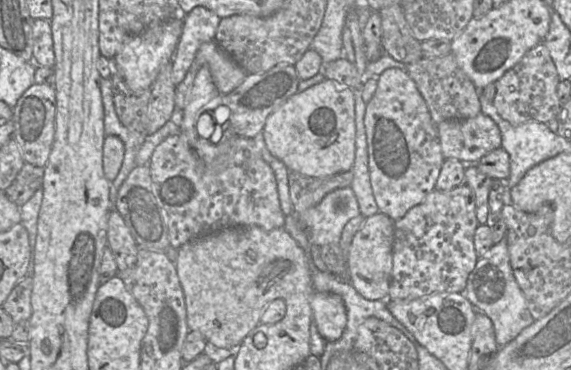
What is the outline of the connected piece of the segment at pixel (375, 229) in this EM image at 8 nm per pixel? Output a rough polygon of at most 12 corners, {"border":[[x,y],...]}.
{"border":[[365,218],[348,251],[348,278],[386,301],[394,221]]}

